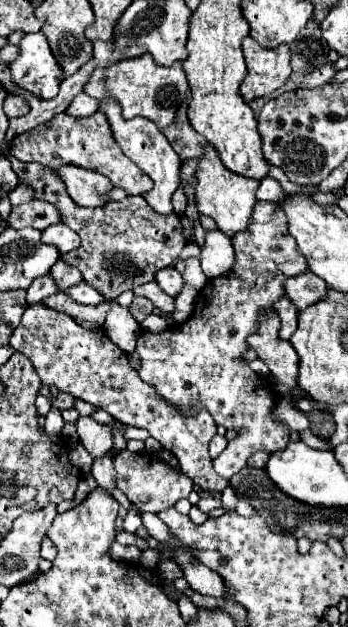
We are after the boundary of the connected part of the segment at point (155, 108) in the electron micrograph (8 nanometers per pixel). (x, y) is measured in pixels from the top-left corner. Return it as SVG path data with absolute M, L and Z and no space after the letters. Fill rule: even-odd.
M144 54L132 60L114 62L108 68L94 70L94 76L90 76L88 84L84 86L84 92L96 100L112 96L120 102L122 116L126 120L134 116L144 116L152 120L160 130L164 130L166 126L174 124L176 112L188 92L188 80L180 62L174 62L172 66L158 66L150 54Z

